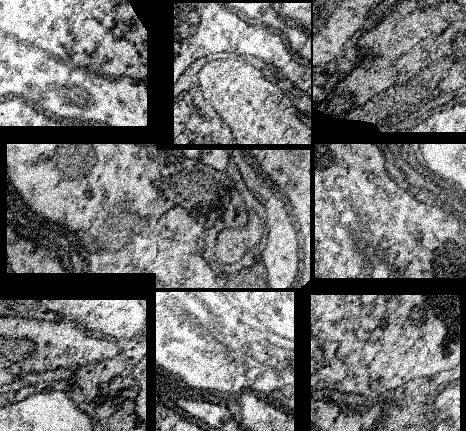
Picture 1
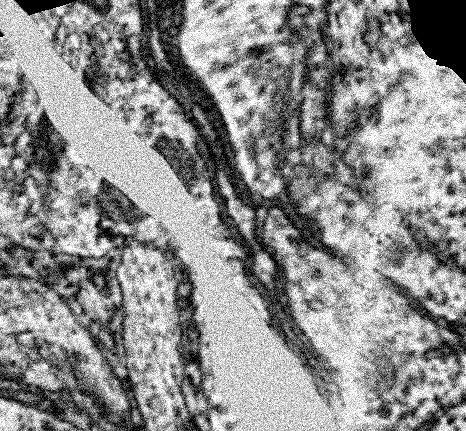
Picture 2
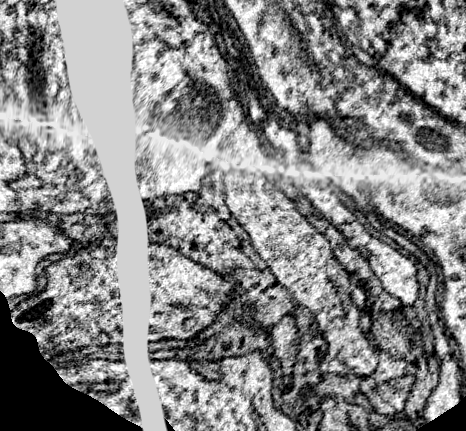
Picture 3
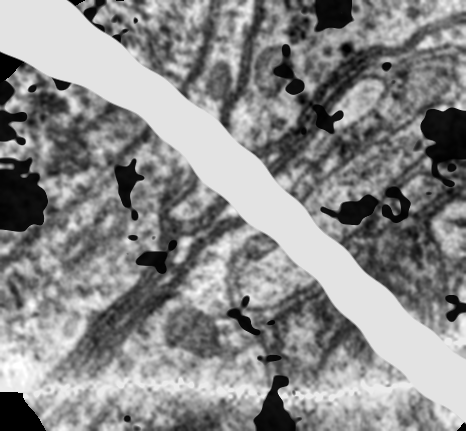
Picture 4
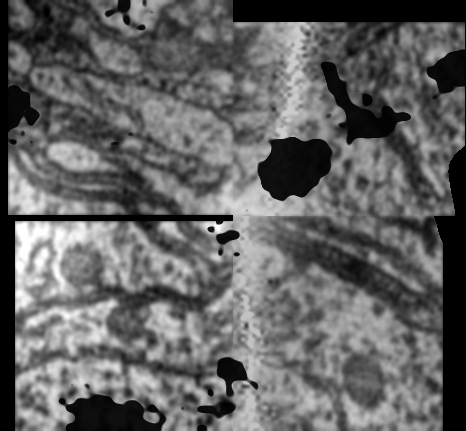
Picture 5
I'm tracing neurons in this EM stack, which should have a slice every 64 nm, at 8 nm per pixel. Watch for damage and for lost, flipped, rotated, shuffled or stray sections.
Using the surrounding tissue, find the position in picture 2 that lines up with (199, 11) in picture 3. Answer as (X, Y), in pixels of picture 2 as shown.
(165, 84)

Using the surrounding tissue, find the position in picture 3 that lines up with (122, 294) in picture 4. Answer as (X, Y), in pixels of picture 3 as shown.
(254, 55)

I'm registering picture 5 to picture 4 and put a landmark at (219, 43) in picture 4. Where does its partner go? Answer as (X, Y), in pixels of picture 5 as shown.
(84, 338)

